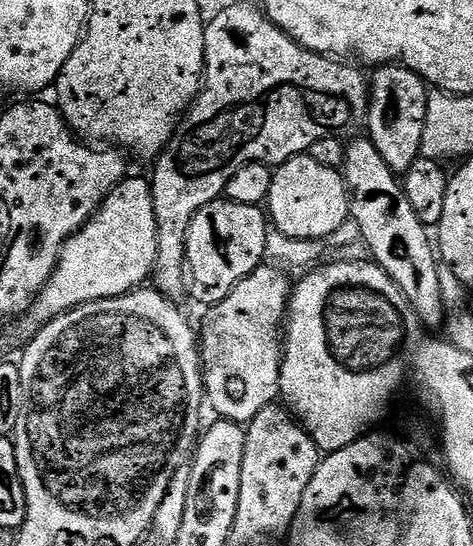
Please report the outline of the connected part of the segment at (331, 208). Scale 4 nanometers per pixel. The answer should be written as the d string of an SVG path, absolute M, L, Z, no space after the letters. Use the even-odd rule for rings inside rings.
M309 154L292 156L274 169L265 208L273 228L281 234L291 239L324 241L349 219L351 211L342 175L329 166L321 166Z

